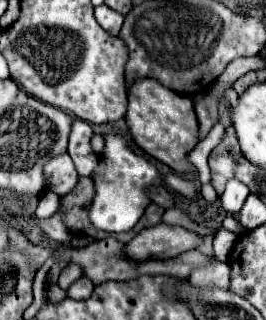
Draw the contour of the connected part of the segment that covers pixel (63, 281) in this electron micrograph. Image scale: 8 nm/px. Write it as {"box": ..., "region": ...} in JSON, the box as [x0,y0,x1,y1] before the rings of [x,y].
{"box":[57,265,83,289],"region":[[[67,265],[67,267],[63,269],[63,273],[59,275],[59,281],[57,281],[57,283],[59,283],[61,289],[67,289],[67,287],[69,287],[73,281],[77,281],[81,275],[83,275],[83,273],[81,273],[81,267],[79,267],[79,265]]]}

